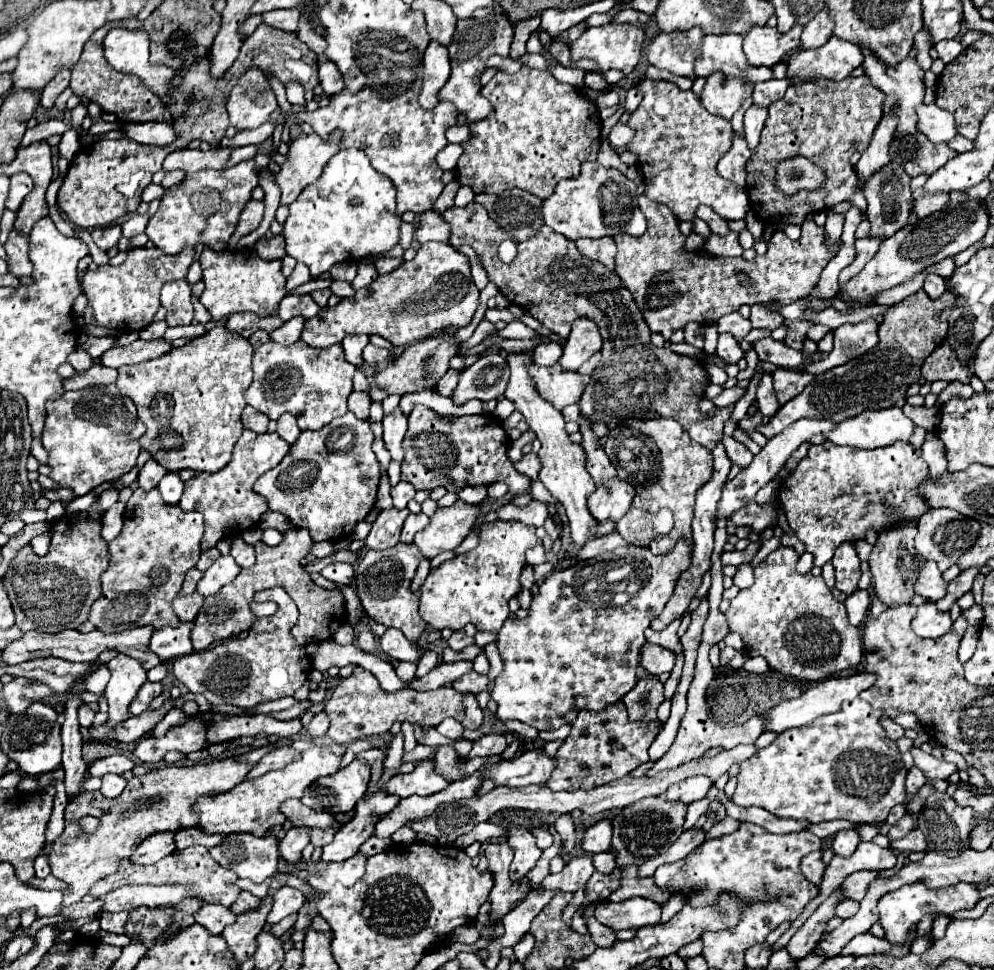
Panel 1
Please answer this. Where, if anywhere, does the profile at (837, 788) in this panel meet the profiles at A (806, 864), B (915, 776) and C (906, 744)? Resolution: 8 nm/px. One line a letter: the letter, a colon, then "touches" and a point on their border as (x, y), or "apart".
A: apart
B: touches (904, 784)
C: touches (901, 756)

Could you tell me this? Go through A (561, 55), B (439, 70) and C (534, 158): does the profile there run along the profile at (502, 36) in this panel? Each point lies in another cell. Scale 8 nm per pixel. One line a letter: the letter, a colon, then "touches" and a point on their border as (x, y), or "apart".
A: apart
B: touches (448, 76)
C: touches (482, 118)

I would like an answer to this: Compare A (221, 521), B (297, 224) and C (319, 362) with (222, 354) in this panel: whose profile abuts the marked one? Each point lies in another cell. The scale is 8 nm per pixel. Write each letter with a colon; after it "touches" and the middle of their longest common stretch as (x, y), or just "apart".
A: touches (228, 462)
B: apart
C: touches (252, 378)

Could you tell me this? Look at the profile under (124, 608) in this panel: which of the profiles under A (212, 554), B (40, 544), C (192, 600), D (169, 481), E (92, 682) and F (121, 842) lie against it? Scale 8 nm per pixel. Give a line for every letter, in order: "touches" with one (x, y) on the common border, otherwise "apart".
A: touches (198, 559)
B: apart
C: touches (173, 608)
D: touches (163, 499)
E: apart
F: apart

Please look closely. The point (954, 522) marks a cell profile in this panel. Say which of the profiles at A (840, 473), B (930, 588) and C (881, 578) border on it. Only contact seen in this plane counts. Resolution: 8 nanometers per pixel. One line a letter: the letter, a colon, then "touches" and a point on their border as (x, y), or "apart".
A: touches (923, 514)
B: touches (936, 565)
C: touches (913, 545)

